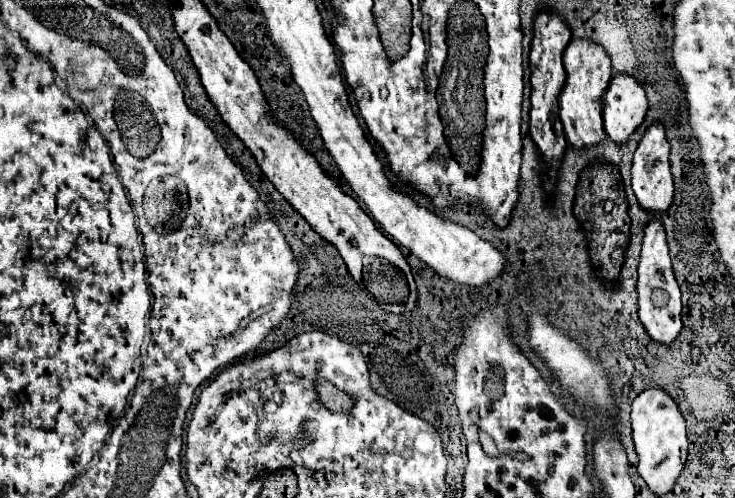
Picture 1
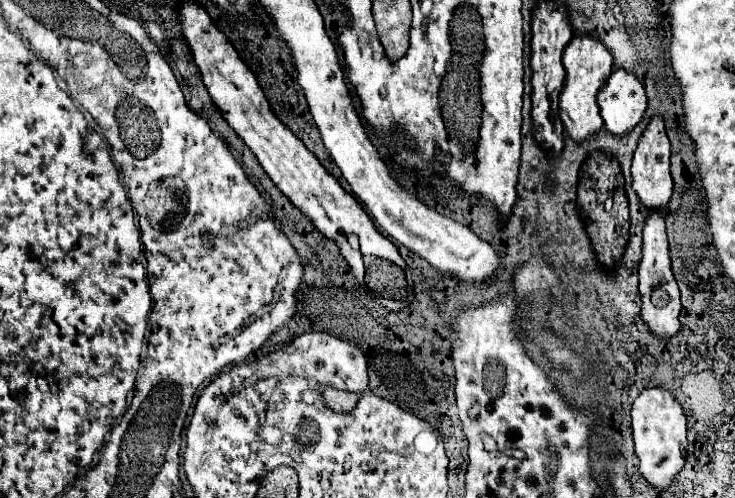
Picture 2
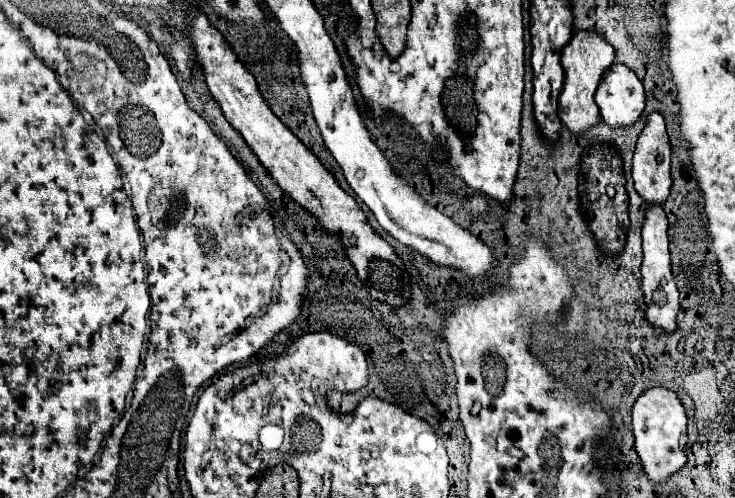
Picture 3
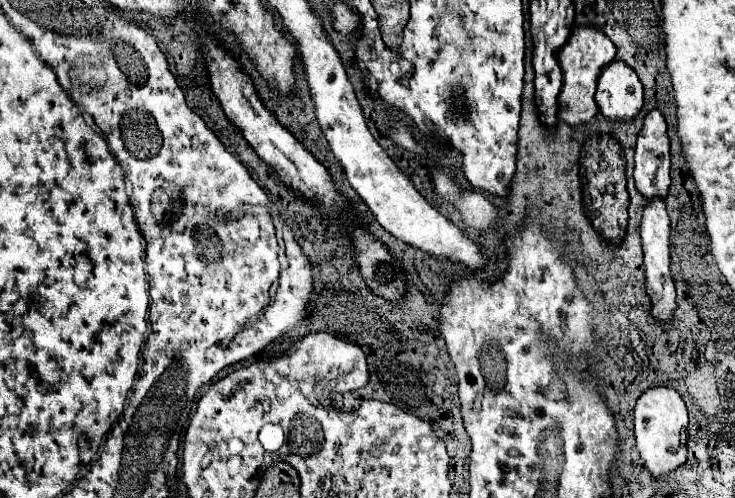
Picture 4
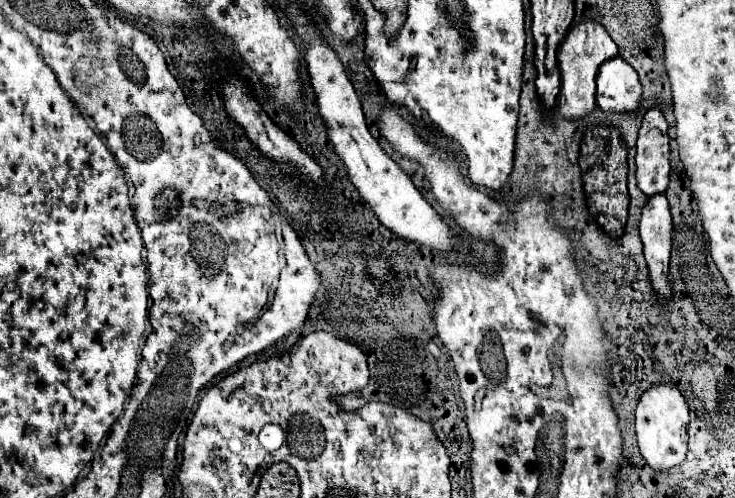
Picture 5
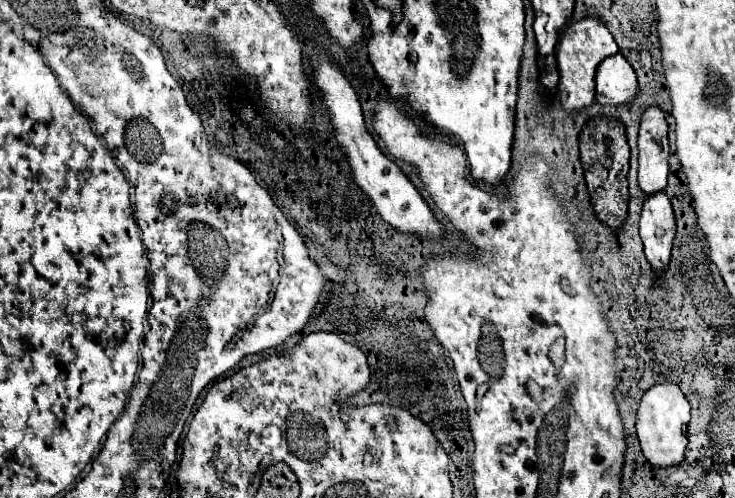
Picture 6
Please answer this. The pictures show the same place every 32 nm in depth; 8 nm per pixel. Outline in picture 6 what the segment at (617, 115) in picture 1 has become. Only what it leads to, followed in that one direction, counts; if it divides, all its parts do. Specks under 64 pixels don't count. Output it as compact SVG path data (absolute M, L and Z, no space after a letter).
M618 52L600 62L596 72L596 100L604 106L630 104L638 92L638 80L628 60Z

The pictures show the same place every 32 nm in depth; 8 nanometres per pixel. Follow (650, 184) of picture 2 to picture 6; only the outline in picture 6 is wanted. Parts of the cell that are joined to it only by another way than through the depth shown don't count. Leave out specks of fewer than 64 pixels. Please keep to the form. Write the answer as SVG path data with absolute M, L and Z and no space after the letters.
M656 106L648 108L640 122L640 170L638 184L646 194L654 194L666 188L668 176L668 124L664 112Z

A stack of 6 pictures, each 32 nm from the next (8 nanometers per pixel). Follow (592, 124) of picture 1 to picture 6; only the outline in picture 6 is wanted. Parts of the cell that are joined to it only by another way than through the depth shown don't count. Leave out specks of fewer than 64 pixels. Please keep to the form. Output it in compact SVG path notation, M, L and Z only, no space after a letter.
M582 18L578 22L572 22L564 28L558 50L556 50L556 60L558 60L558 96L562 102L562 108L566 112L580 112L588 108L594 102L594 74L598 64L616 54L618 46L606 28L606 24L600 18Z

